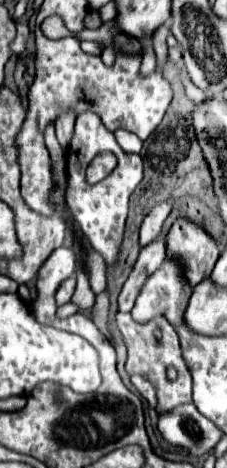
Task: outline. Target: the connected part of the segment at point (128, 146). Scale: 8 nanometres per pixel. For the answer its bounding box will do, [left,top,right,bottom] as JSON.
[116,129,143,153]

